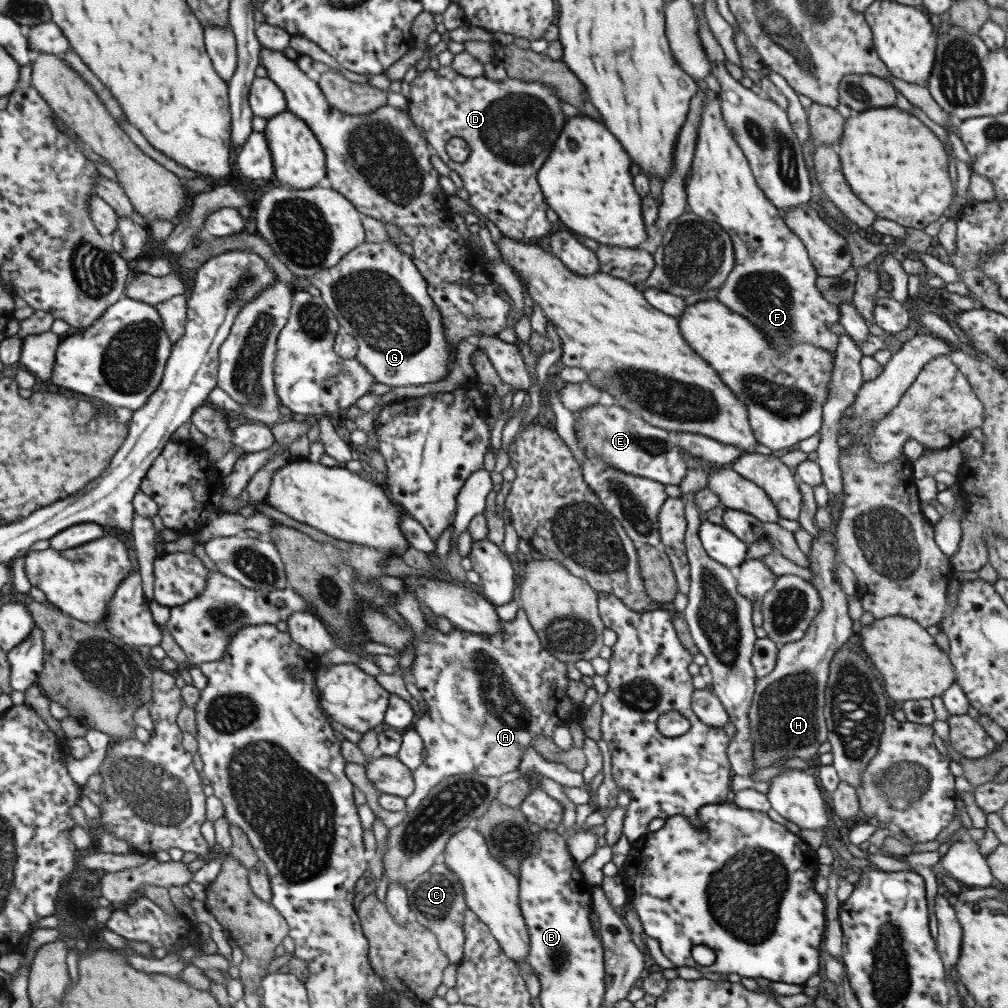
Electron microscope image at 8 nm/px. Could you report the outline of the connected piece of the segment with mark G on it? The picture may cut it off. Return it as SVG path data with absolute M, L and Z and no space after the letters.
M363 242L344 254L337 264L309 277L320 292L329 312L335 316L341 331L358 344L354 359L365 368L375 383L388 387L419 386L443 381L449 374L453 354L448 350L438 308L426 291L425 279L417 272L410 256L402 254L391 242Z

